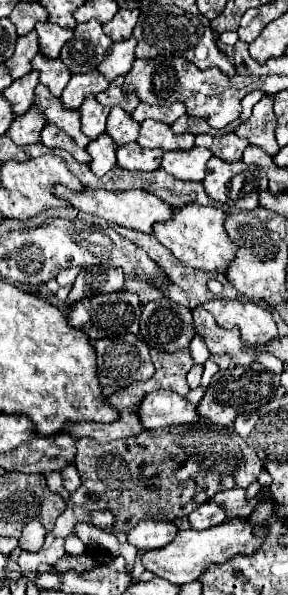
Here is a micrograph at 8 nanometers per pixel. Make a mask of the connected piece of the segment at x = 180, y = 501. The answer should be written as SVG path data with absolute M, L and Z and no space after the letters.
M210 421L144 431L140 437L110 443L84 437L76 441L76 449L74 465L82 485L70 495L64 513L56 519L54 531L46 535L44 547L38 553L20 553L18 565L22 571L36 571L42 563L54 565L54 561L66 557L64 539L74 533L76 523L88 523L88 513L94 509L116 509L116 529L126 533L140 519L174 521L188 517L218 491L234 487L246 489L262 471L262 461L256 451L232 427Z

